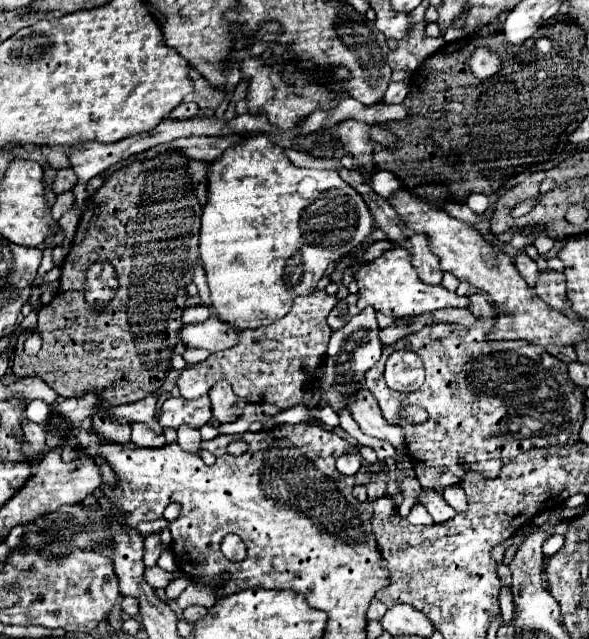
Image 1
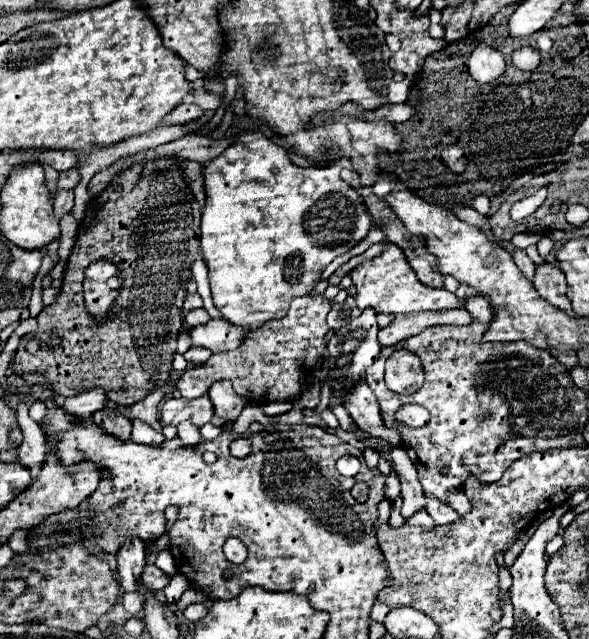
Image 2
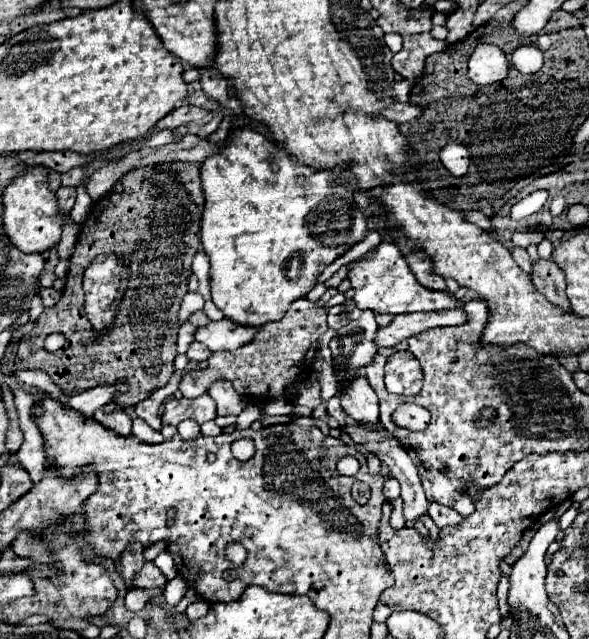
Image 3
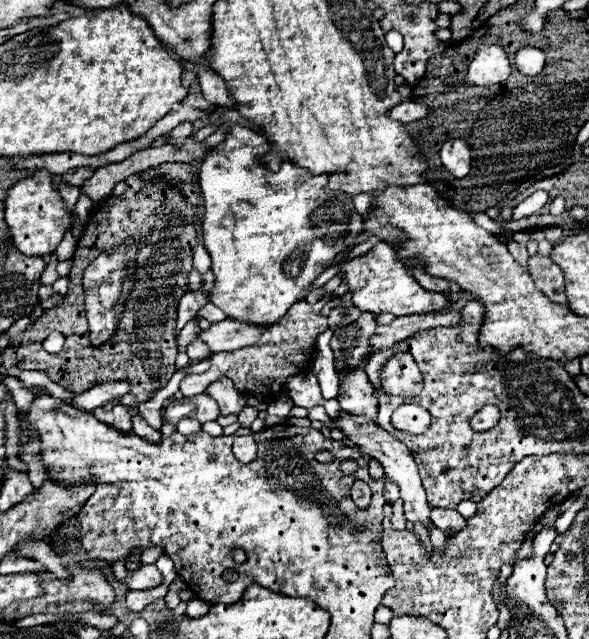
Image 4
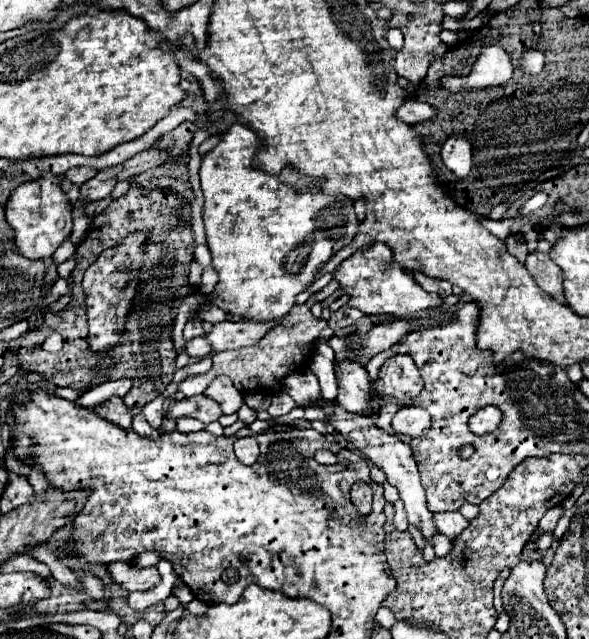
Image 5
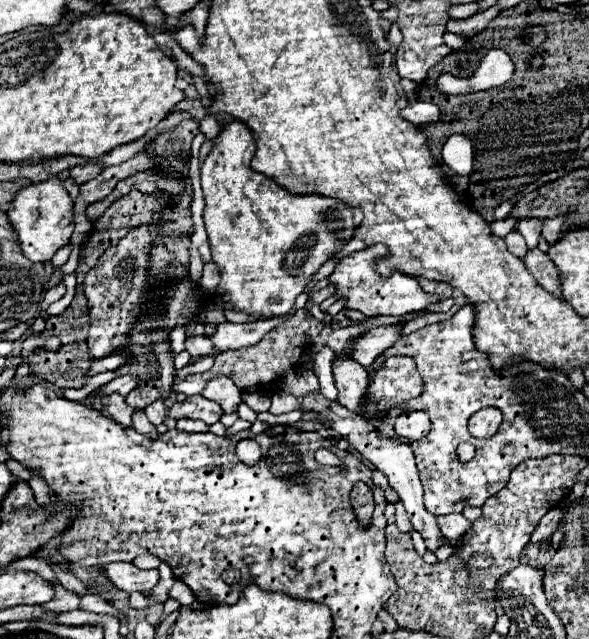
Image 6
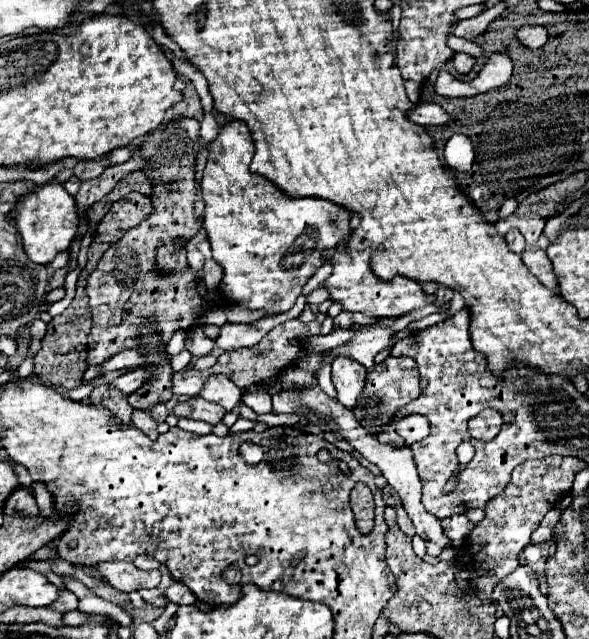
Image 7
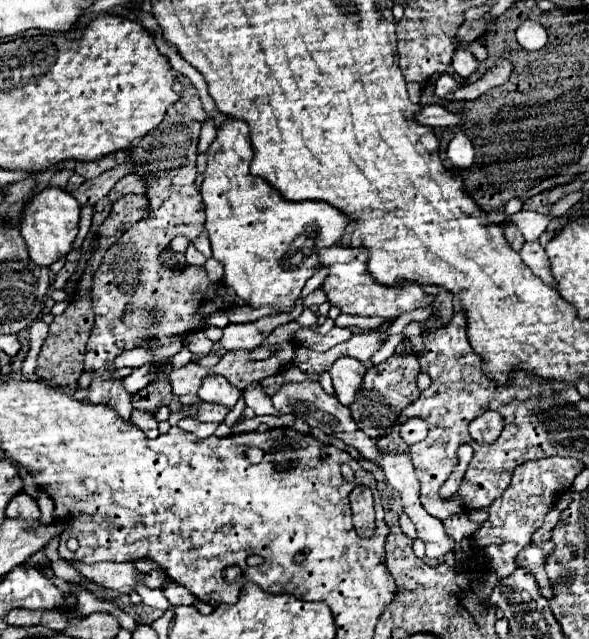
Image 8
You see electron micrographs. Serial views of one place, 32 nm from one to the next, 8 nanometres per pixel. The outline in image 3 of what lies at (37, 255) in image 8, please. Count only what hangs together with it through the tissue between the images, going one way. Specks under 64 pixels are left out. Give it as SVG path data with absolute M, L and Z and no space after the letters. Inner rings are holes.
M38 166L30 168L26 174L12 180L12 184L4 190L4 230L12 244L24 254L42 254L54 248L60 242L62 226L66 224L66 214L60 212L58 198L48 186L48 170Z

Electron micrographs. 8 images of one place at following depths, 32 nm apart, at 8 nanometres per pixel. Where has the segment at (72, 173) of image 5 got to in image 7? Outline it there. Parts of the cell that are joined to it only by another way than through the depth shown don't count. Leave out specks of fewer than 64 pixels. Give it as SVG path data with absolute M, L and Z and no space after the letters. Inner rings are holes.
M100 158L100 160L92 160L92 162L78 162L74 168L74 176L78 176L84 182L88 178L96 178L108 166L112 166L112 162L108 158L104 158L104 160Z

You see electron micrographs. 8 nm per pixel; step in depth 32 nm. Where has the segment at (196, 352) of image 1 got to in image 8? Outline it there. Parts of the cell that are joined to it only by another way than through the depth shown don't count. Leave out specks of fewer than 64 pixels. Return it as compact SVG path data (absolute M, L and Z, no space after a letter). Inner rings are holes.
M190 332L188 336L184 336L184 346L186 346L194 356L202 358L202 356L206 356L206 354L212 352L214 342L208 340L204 332Z

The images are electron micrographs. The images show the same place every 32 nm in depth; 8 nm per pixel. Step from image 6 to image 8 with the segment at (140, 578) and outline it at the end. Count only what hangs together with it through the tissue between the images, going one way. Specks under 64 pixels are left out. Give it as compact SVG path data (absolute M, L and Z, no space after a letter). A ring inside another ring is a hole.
M98 562L98 564L74 564L78 572L82 572L84 578L104 586L112 588L120 594L130 594L136 588L136 580L140 578L134 564L124 562ZM152 570L152 572L148 572L148 574L142 574L142 580L144 580L144 584L146 584L148 588L162 588L164 582L166 582L166 576L164 576L164 572L160 572L160 570Z

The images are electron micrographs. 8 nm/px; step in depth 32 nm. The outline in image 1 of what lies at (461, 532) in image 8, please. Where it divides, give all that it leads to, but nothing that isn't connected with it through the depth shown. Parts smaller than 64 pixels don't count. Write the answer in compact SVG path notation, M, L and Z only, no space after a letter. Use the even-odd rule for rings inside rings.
M428 492L428 508L426 510L430 512L430 516L434 518L436 524L448 522L456 516L456 512L442 500L442 496L436 496L434 492Z

